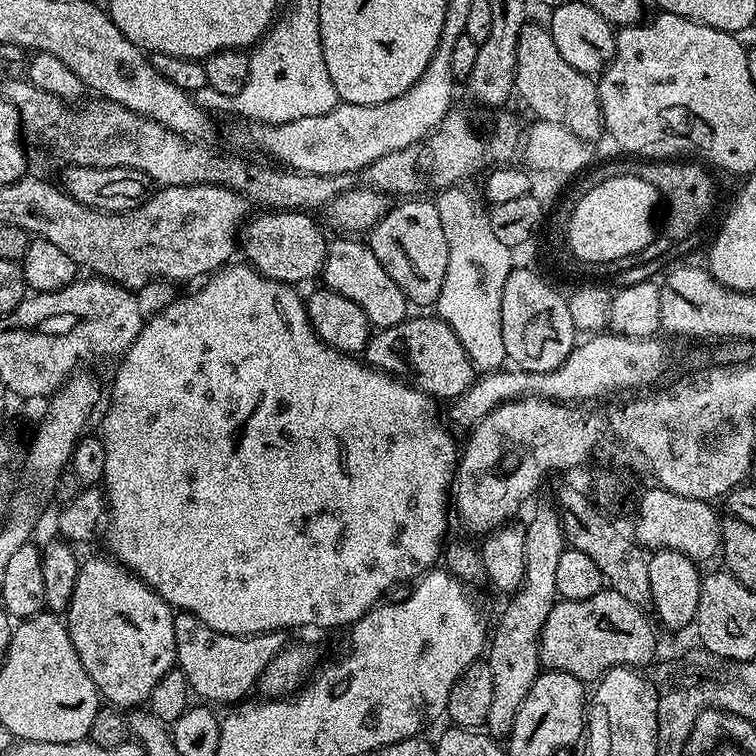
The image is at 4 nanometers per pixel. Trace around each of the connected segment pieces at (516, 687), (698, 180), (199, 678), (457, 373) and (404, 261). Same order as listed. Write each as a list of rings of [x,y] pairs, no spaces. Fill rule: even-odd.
[[[548,505],[538,509],[523,529],[523,554],[526,558],[523,582],[509,597],[510,602],[498,618],[486,652],[493,675],[493,701],[490,702],[485,727],[494,738],[505,737],[511,732],[514,718],[541,671],[540,634],[558,600],[558,563],[566,551],[561,518],[555,507]]]
[[[624,158],[628,160],[612,160],[609,164],[597,163],[595,166],[589,167],[587,170],[579,173],[574,180],[574,188],[577,193],[589,192],[594,190],[594,186],[598,186],[601,182],[606,182],[610,178],[618,178],[619,176],[641,176],[646,182],[650,182],[656,187],[659,199],[662,201],[662,216],[664,212],[664,228],[663,235],[668,236],[675,242],[688,240],[700,227],[704,224],[704,219],[712,212],[712,203],[716,200],[716,188],[712,185],[712,180],[708,177],[709,169],[703,163],[692,162],[696,164],[656,164],[660,162],[645,162],[640,158]]]
[[[177,611],[175,617],[174,642],[178,671],[186,678],[189,689],[204,699],[201,701],[211,702],[213,705],[235,705],[243,701],[247,697],[244,695],[259,685],[266,666],[270,666],[274,657],[286,647],[284,632],[270,632],[259,636],[227,636],[206,626],[189,612]]]
[[[439,315],[416,316],[393,328],[381,328],[368,341],[362,356],[373,368],[389,373],[437,401],[451,402],[478,379],[478,370],[466,354],[458,334]]]
[[[404,198],[397,206],[389,207],[367,237],[368,247],[374,250],[374,258],[382,262],[382,270],[398,282],[402,294],[413,304],[435,305],[446,278],[448,243],[446,222],[438,218],[435,203],[428,198]]]

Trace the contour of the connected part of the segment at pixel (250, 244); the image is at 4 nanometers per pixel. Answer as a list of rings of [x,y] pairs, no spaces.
[[[267,211],[264,216],[253,215],[242,229],[242,256],[251,267],[261,272],[266,278],[277,280],[283,284],[300,286],[303,280],[312,280],[321,275],[328,253],[329,237],[324,237],[325,229],[316,225],[316,216],[306,212]]]

